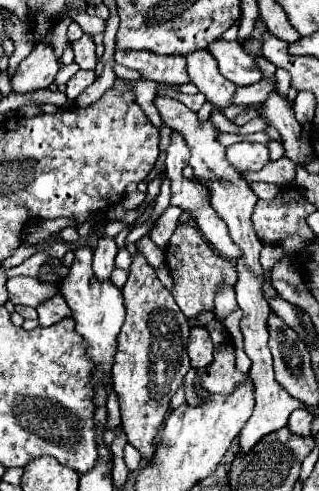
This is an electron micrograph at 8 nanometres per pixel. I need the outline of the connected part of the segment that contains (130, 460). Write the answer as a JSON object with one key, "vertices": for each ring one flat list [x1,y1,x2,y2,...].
{"vertices":[[128,443,128,445,126,445,126,449,124,449,124,461,126,461,128,469,130,469,130,471,138,469,138,467,140,467,140,459,142,459,140,451]]}

